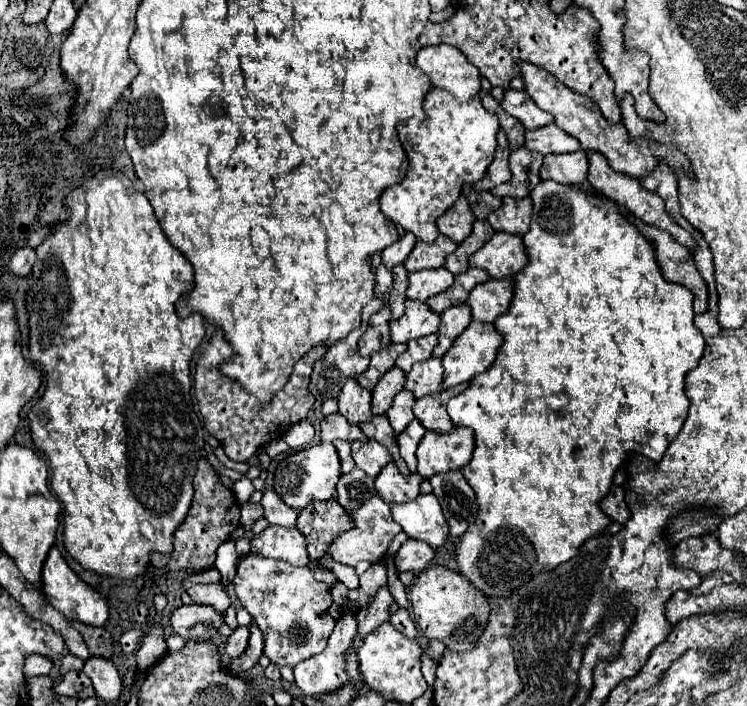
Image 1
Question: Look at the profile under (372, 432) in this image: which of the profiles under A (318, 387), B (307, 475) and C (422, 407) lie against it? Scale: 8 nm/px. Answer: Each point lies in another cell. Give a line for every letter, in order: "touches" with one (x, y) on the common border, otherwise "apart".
A: apart
B: apart
C: apart

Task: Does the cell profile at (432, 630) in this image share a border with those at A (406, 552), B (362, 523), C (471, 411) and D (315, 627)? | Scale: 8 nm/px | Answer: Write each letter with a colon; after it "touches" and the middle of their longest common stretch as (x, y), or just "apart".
A: touches (423, 569)
B: apart
C: touches (472, 583)
D: apart

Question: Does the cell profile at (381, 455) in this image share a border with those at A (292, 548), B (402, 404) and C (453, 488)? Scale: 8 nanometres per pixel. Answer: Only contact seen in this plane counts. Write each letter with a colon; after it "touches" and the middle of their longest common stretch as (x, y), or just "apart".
A: apart
B: apart
C: apart

